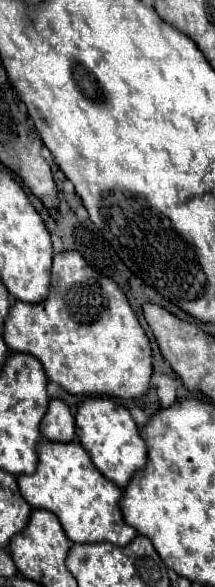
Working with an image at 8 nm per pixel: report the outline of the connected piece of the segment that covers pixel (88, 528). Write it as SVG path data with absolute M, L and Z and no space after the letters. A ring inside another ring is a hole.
M41 439L37 445L37 457L37 471L17 477L19 491L33 509L55 513L73 543L109 541L113 545L127 545L135 539L137 531L123 521L119 509L119 499L123 495L121 487L99 473L81 443L55 443Z

